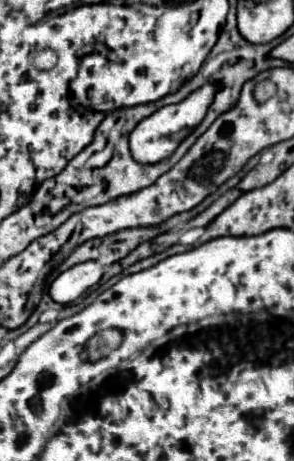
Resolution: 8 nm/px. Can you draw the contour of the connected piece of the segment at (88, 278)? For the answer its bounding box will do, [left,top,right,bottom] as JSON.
[49,261,103,303]

